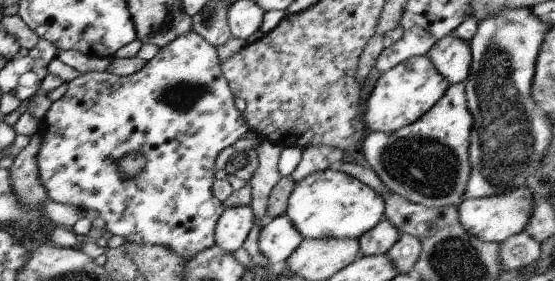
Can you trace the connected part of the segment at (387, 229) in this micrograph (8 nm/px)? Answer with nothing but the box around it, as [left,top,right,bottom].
[356,218,400,256]

